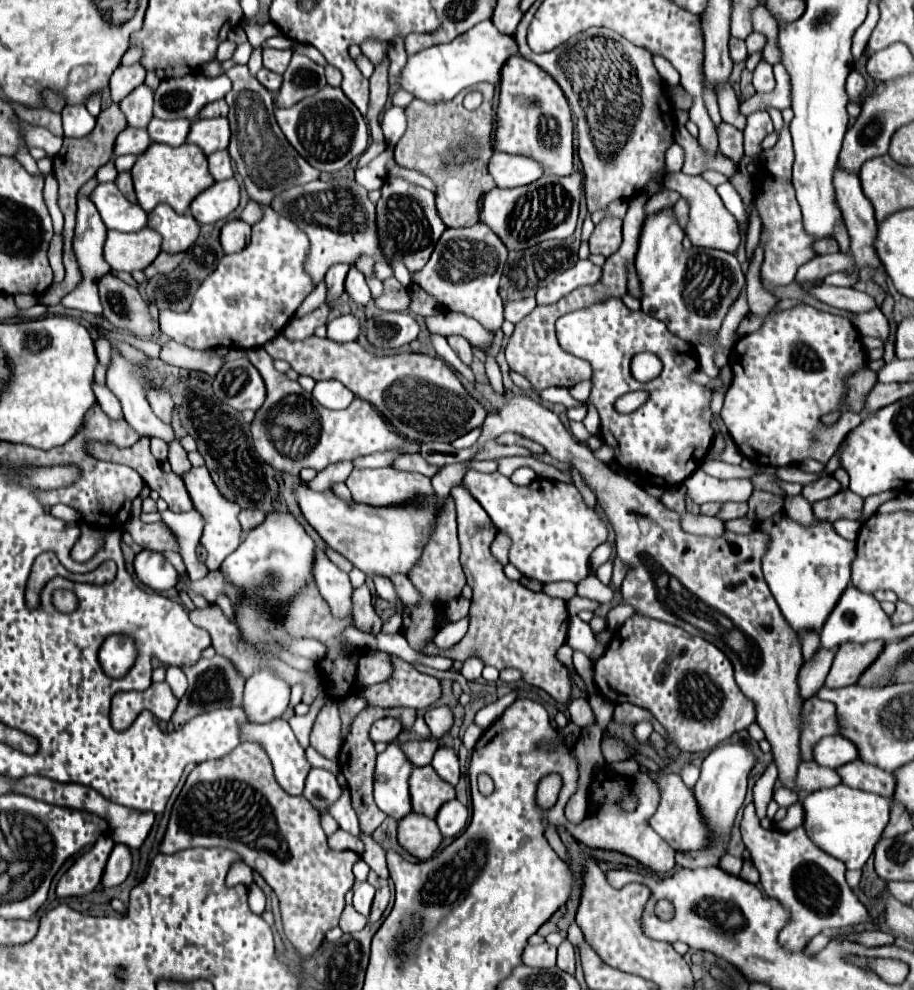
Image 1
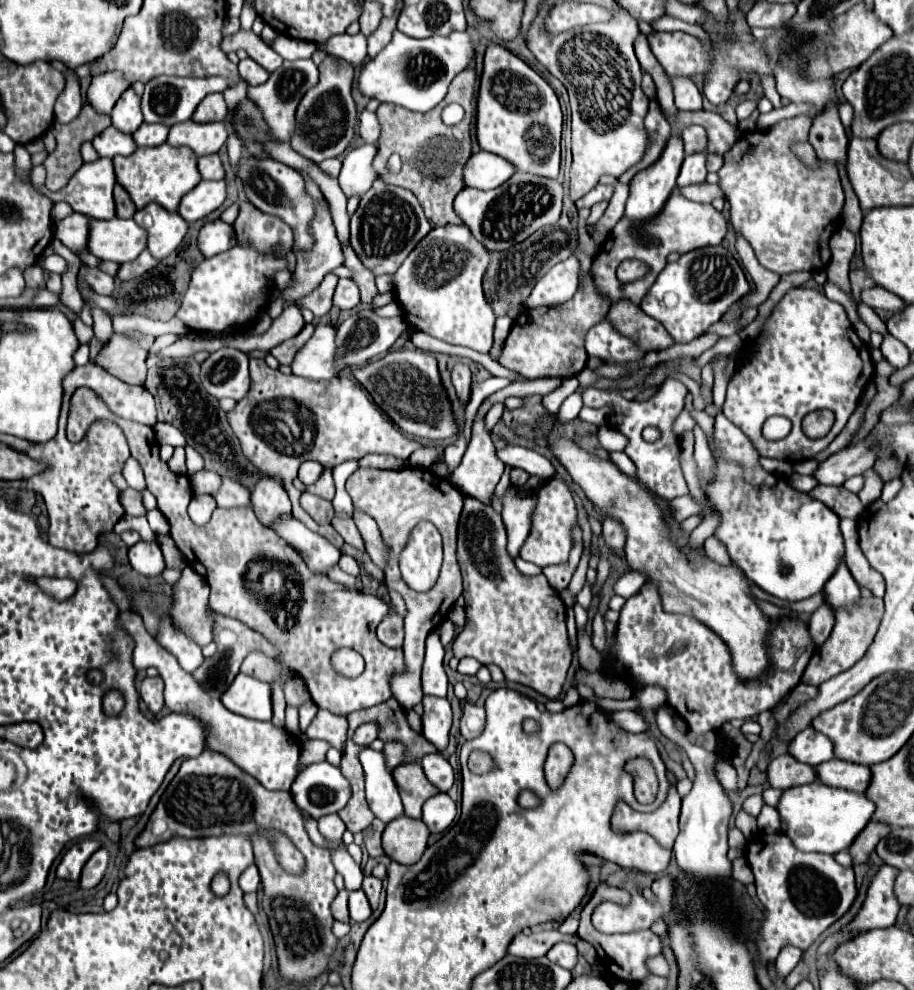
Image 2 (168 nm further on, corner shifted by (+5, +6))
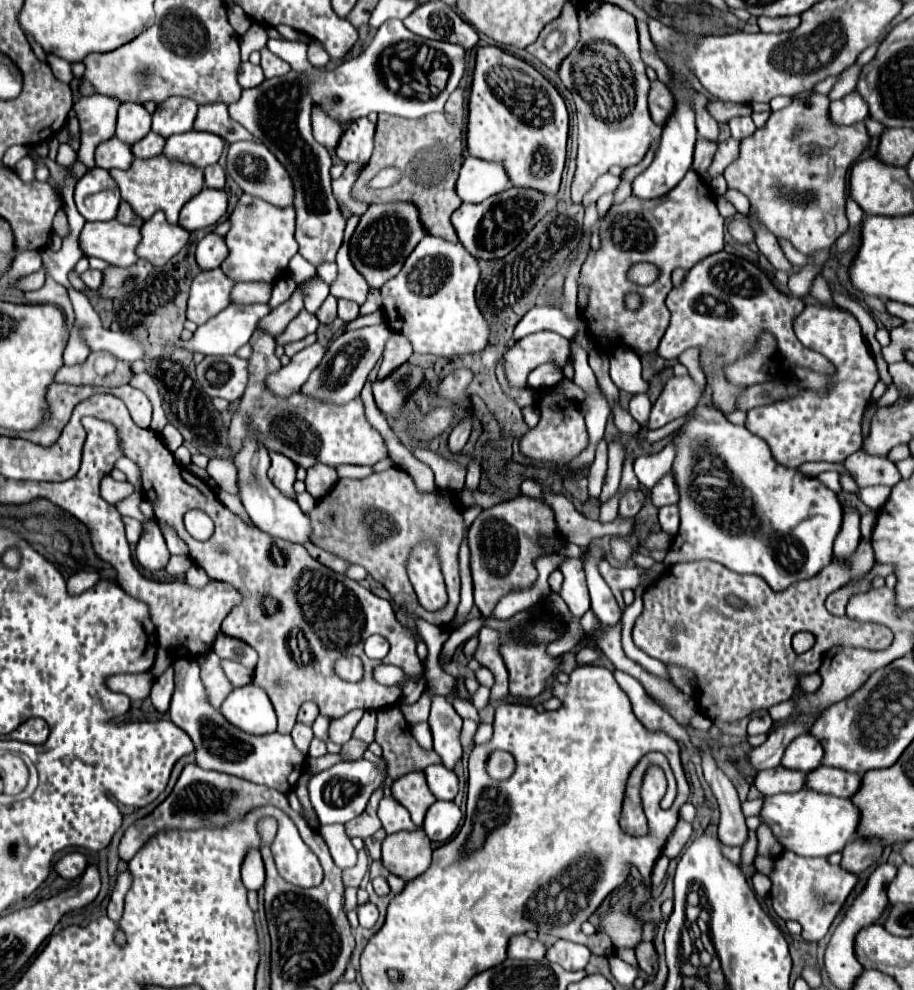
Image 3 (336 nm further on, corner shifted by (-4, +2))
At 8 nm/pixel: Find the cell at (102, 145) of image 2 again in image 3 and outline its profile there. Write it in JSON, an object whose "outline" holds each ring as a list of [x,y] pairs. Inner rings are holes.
{"outline":[[[111,137],[109,141],[101,143],[95,151],[95,163],[101,169],[129,169],[133,163],[133,151],[127,143],[123,143],[117,137]]]}

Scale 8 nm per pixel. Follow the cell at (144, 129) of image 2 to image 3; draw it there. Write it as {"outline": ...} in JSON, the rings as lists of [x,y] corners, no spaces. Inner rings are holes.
{"outline":[[[149,131],[141,141],[133,145],[133,155],[139,159],[149,159],[163,153],[163,147],[165,147],[165,137]]]}

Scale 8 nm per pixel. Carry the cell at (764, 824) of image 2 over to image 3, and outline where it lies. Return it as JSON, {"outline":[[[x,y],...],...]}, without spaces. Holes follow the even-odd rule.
{"outline":[[[761,823],[757,829],[757,839],[759,839],[759,849],[757,855],[769,855],[769,857],[779,857],[783,847],[777,847],[777,837],[773,835],[773,831],[769,829],[769,825]]]}

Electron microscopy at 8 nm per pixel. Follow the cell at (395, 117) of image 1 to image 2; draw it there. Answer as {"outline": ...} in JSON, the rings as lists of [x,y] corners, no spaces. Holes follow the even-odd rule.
{"outline":[[[362,111],[358,117],[360,125],[358,125],[358,135],[364,143],[376,143],[378,135],[380,135],[380,123],[376,119],[376,113],[372,111]]]}

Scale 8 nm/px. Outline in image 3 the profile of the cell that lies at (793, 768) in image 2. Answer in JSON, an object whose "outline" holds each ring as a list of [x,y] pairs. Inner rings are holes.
{"outline":[[[783,765],[767,771],[759,771],[759,775],[755,777],[755,787],[765,797],[777,795],[777,793],[795,793],[805,789],[805,785],[807,785],[807,773],[787,769]]]}

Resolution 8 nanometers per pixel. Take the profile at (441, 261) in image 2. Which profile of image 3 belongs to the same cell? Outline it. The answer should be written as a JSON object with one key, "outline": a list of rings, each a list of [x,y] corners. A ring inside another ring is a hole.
{"outline":[[[427,235],[417,249],[407,257],[401,273],[387,281],[381,287],[383,295],[383,309],[389,319],[389,325],[393,325],[393,331],[405,335],[415,353],[431,353],[437,357],[455,357],[455,355],[465,355],[465,353],[479,353],[489,345],[489,335],[491,327],[483,313],[477,307],[475,299],[475,287],[481,277],[481,267],[479,259],[473,257],[459,241],[451,243],[441,237]]]}

